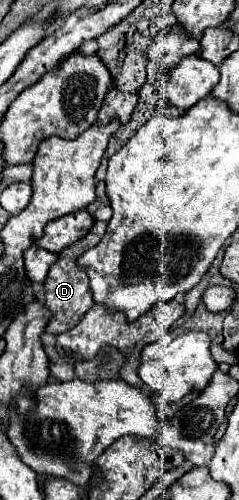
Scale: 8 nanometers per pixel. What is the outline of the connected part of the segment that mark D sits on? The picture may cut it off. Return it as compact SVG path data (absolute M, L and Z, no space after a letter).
M96 222L84 238L70 244L68 248L64 248L58 254L58 260L50 266L48 276L44 280L44 304L50 310L50 318L48 318L48 324L46 324L48 334L62 334L62 332L74 328L82 320L82 316L92 308L94 302L90 298L90 288L88 288L88 282L86 282L86 274L82 274L82 270L78 270L76 258L82 256L86 250L90 250L92 246L96 246L102 240L102 236L106 232L106 226L108 226L106 222Z

